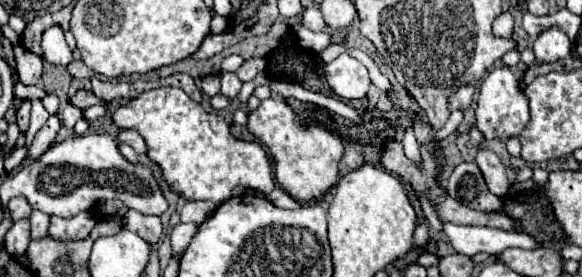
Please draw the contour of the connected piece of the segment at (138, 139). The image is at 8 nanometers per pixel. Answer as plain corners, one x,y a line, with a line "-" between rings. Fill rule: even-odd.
122,131
122,133
118,135
118,141
128,143
136,153
146,153
146,151
148,151
148,147
146,147
146,143
144,143
144,137
142,137
138,131

